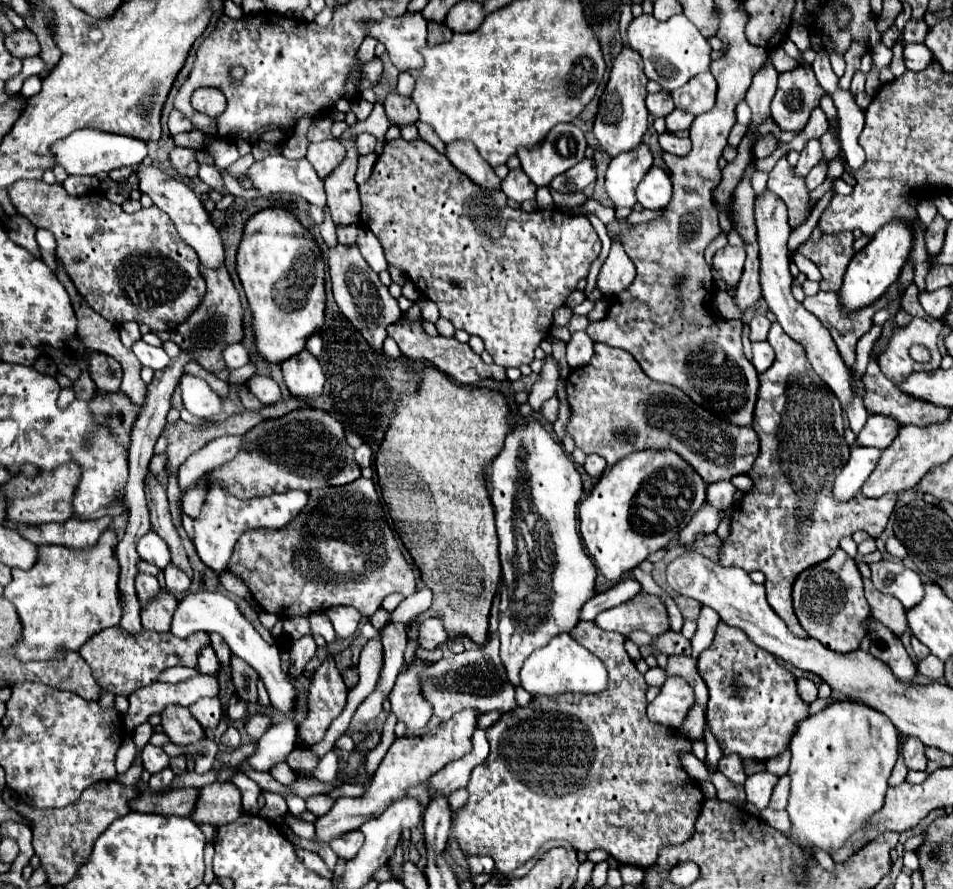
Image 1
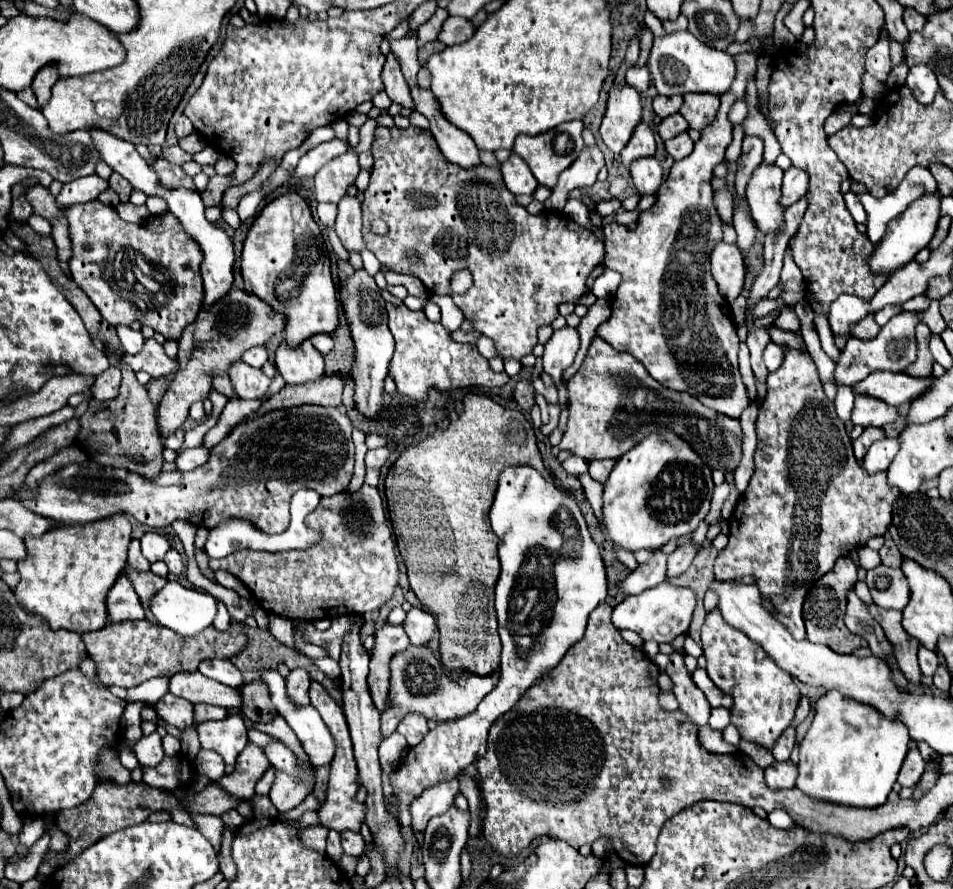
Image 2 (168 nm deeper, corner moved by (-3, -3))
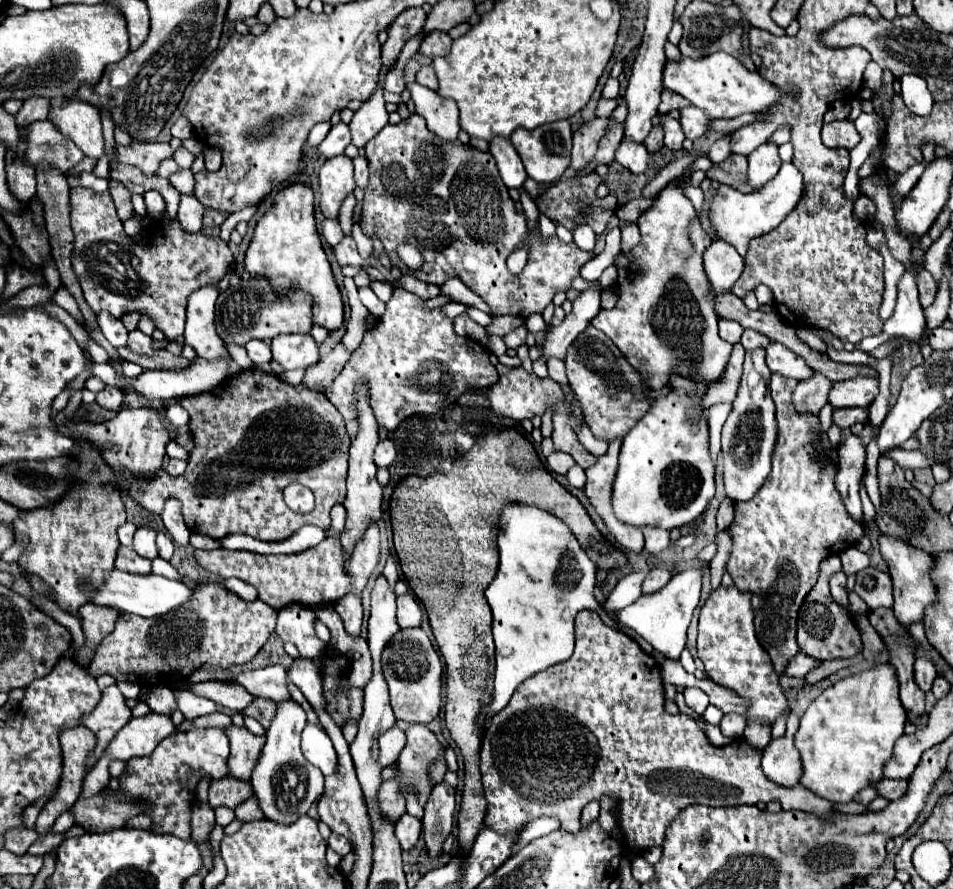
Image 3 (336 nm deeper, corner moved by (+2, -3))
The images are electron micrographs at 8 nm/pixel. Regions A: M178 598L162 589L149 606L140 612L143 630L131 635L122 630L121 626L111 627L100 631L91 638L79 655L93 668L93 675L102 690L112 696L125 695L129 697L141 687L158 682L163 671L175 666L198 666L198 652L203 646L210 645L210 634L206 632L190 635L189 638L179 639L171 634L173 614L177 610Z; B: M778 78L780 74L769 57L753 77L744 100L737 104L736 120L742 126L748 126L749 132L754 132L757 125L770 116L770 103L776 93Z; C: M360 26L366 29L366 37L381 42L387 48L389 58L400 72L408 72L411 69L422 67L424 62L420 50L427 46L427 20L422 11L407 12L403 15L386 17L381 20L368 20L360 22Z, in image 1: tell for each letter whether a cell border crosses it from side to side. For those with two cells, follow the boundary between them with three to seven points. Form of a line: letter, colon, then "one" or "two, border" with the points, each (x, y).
A: two, border (143, 629), (156, 631), (169, 632)
B: two, border (744, 100), (751, 111), (751, 122), (747, 125)
C: one

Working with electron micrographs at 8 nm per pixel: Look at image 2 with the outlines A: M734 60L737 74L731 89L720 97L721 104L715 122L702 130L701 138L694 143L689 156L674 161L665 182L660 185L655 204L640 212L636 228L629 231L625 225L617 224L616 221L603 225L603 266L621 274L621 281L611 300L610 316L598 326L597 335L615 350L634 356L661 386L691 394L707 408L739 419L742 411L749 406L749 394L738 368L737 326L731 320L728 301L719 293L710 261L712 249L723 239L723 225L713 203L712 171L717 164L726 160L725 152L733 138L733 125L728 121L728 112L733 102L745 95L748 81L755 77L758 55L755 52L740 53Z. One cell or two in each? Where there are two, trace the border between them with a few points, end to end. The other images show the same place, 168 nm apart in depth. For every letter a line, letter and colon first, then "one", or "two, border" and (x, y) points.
A: one

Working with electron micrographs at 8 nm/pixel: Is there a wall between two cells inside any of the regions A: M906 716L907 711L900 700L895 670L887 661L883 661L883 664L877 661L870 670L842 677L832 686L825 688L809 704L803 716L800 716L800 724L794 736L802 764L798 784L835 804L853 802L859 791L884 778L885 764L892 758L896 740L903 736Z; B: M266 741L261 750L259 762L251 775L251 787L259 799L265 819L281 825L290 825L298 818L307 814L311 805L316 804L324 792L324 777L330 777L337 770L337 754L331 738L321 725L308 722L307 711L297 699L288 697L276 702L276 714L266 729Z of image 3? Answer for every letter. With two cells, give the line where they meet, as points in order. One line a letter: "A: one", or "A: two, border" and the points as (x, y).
A: one
B: two, border (308, 722), (302, 728), (299, 747), (301, 753), (324, 776)

